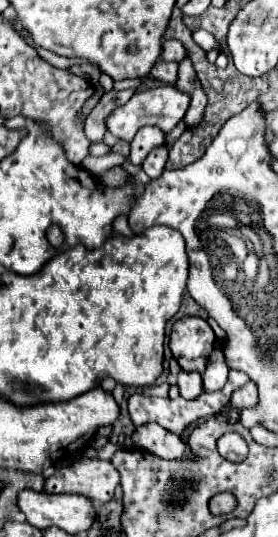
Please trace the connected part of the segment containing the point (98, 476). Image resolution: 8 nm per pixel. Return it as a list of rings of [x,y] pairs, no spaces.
[[[83,457],[75,463],[67,463],[45,481],[47,493],[77,493],[89,497],[95,505],[103,505],[113,499],[113,491],[119,485],[119,473],[111,461]]]

